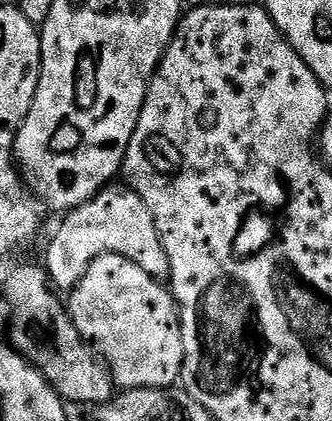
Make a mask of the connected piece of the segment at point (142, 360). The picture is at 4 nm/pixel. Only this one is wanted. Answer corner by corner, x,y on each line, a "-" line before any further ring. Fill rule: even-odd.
100,253
70,290
69,319
101,358
120,390
169,389
183,372
179,308
164,282
153,279
129,259

